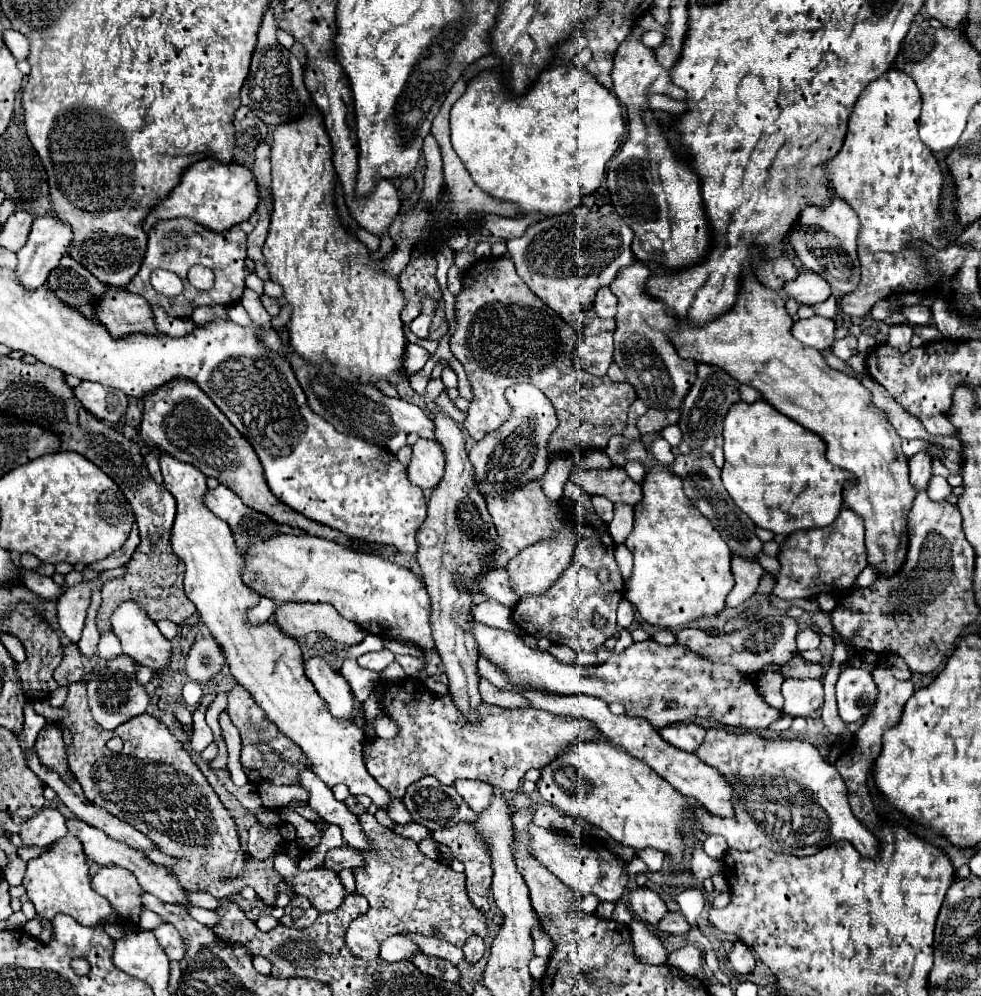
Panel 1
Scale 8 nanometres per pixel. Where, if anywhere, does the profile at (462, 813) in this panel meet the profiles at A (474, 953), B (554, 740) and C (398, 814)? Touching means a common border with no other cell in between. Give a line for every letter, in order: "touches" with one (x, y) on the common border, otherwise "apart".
A: apart
B: touches (425, 776)
C: touches (407, 810)

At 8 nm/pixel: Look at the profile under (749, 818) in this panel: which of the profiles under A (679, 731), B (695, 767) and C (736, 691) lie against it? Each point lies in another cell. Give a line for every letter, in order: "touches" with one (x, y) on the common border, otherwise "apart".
A: touches (701, 741)
B: touches (723, 780)
C: touches (737, 727)

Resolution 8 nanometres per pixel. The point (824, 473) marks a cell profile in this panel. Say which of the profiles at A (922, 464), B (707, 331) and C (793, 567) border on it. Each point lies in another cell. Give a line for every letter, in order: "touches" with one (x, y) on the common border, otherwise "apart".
A: apart
B: touches (821, 438)
C: touches (817, 528)

